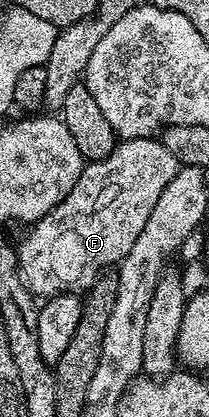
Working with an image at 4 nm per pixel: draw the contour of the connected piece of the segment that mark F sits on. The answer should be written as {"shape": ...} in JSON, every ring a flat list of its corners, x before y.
{"shape":[[149,136,119,140,104,160,84,163,77,182,73,182,73,190,69,190,49,214,30,225,26,229,27,237,17,244,19,273,23,275,27,289,39,298,55,296,58,292,79,294,90,288,104,270,118,266,125,254,133,250,133,242,137,242,141,230,145,230,145,222,149,222,149,214,153,214,153,206,157,206,157,198,161,198,161,190,173,182,180,167,177,158,165,150,162,139]]}

